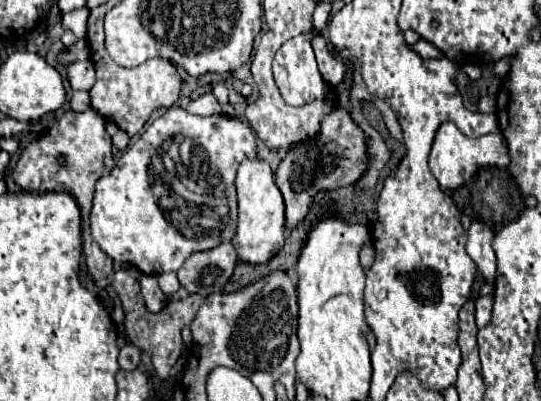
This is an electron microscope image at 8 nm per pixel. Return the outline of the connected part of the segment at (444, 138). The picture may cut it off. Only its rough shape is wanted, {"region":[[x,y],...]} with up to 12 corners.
{"region":[[440,125],[430,171],[442,189],[480,167],[508,167],[502,133],[470,139]]}

